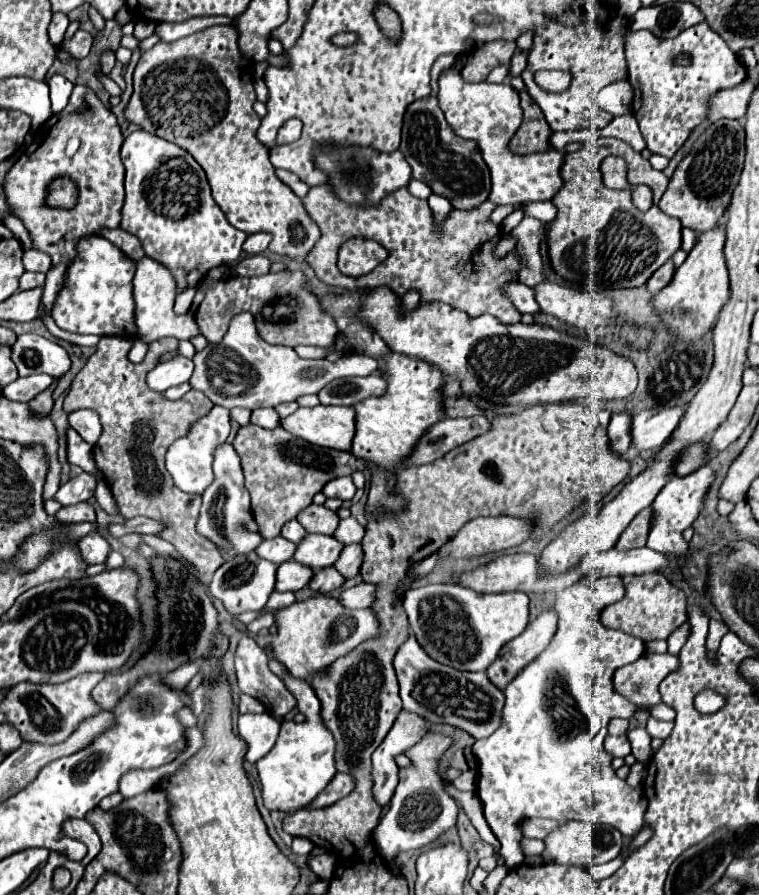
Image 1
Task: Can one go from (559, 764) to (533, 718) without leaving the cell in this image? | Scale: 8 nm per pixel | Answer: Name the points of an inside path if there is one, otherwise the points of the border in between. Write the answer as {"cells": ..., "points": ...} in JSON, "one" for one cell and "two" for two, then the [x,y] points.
{"cells":"one","points":[[545,740]]}

